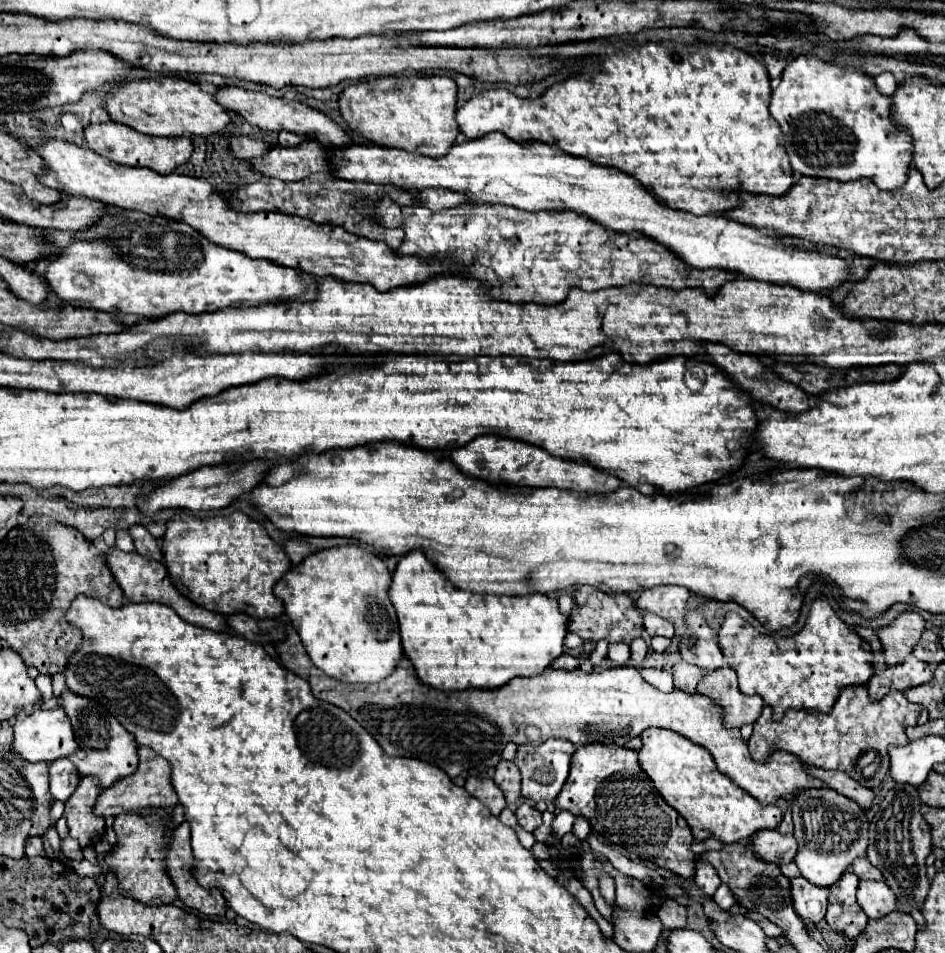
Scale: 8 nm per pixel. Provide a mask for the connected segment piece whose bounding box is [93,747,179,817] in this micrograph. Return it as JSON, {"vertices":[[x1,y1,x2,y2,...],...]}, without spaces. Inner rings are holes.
{"vertices":[[139,747,139,767,133,775,119,779,115,785,111,785,109,789,105,789,95,805,95,815,101,817,117,817,119,813,127,813,127,811,135,811,141,813,145,809,165,809,165,811,173,811,173,807,177,805,177,793,171,785,171,765,159,757,153,749,149,747]]}

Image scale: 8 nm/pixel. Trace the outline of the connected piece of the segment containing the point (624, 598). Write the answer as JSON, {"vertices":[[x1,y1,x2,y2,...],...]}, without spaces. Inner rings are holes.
{"vertices":[[579,587,573,595,575,607,569,617,569,631,577,633,583,641,609,641,609,643,631,643,633,639,641,637,643,629,643,611,637,613,633,599,627,593,607,594,598,589]]}

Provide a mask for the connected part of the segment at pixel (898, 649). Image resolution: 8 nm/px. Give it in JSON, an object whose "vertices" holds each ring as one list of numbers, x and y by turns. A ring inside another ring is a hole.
{"vertices":[[903,613,895,619,893,625,879,631,887,665,899,665,913,653,919,637,923,635,921,627,925,631,925,625,925,619,921,625,919,613]]}

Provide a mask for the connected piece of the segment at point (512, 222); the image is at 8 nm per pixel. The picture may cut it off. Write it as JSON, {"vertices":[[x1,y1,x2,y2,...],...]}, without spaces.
{"vertices":[[459,205,455,209,443,209,433,213,427,207,411,207,411,217,403,225,405,239,399,255,415,255,419,259,431,257,449,257,455,265,463,259,465,271,469,277,475,277,483,283,491,285,491,295,503,297,507,301,537,301,537,303,559,303,567,299,571,287,579,287,583,291,595,291,605,287,625,287,631,283,655,285,665,289,701,289,709,297,715,297,719,287,733,281,737,275,723,269,695,269,681,261,667,247,649,239,643,233,611,233,609,229,599,229,595,221,587,221,579,217,579,213,567,211,537,211,527,213,507,205]]}

